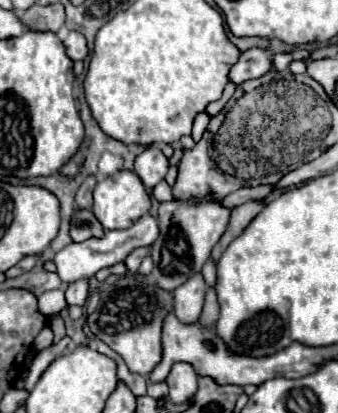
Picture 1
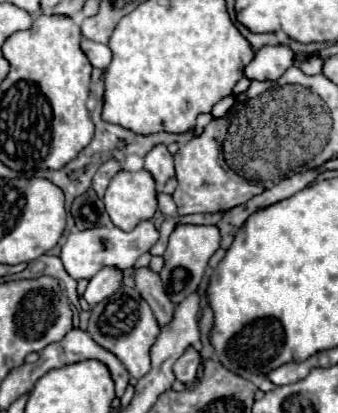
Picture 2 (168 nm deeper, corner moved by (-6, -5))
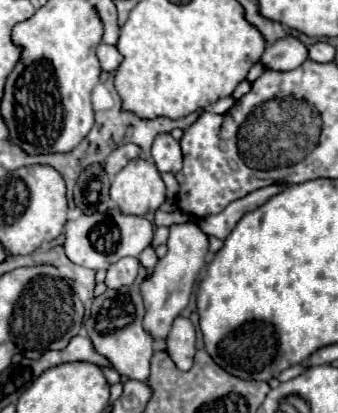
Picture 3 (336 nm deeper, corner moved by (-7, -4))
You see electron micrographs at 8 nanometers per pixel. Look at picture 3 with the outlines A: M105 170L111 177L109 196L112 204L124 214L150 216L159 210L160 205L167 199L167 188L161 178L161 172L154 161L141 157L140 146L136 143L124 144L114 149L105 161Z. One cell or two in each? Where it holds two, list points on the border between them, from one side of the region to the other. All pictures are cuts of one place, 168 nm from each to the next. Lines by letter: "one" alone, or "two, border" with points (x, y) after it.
A: two, border (140, 157), (136, 156), (130, 159), (111, 177)

